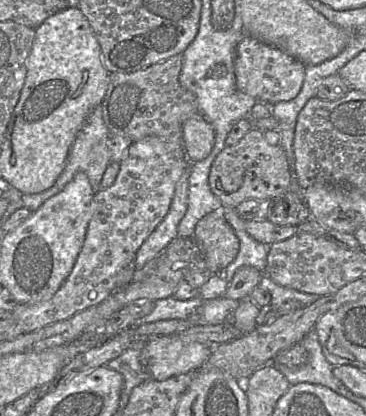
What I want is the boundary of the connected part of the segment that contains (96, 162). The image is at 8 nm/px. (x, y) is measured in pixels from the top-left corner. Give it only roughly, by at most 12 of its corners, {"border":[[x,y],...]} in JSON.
{"border":[[102,105],[89,114],[70,146],[54,185],[24,194],[36,211],[62,191],[78,172],[99,191],[111,162],[111,135]]}

